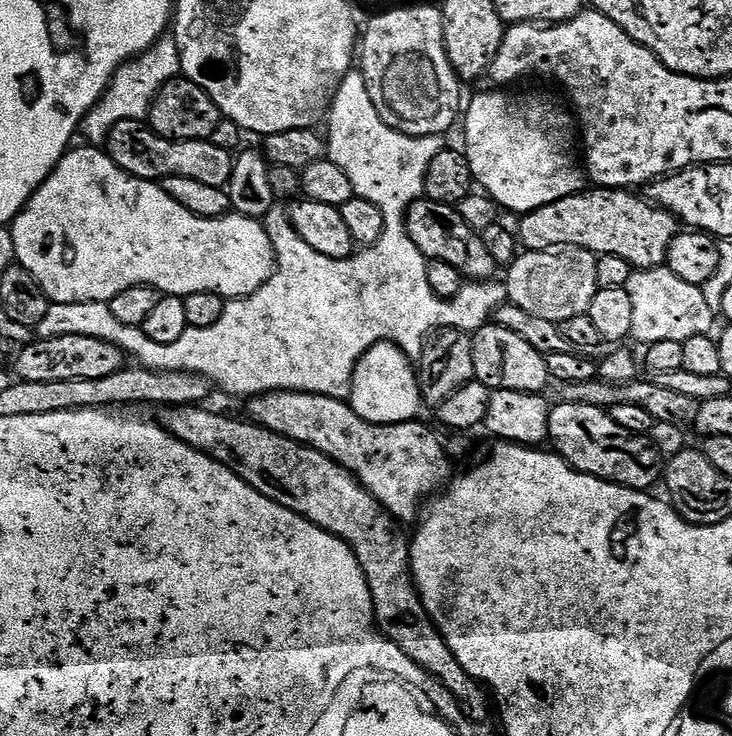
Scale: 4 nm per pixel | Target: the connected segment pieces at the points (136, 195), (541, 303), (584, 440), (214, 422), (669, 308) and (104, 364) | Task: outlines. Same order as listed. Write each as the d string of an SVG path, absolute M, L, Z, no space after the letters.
M73 147L64 153L54 171L44 179L44 185L29 198L28 205L10 225L15 263L34 274L34 282L42 286L51 303L106 304L114 294L122 294L122 290L130 290L135 284L154 286L166 296L183 298L213 292L225 301L239 300L241 296L254 294L272 277L276 251L261 221L235 214L218 218L190 214L157 181L132 176L99 147L83 147Z
M562 246L545 252L521 251L507 269L507 272L509 271L507 299L511 303L522 306L526 314L538 314L538 318L546 318L558 325L566 318L585 315L590 302L594 302L594 294L598 288L597 259L595 252L582 250L578 246Z
M552 404L548 440L554 452L580 472L622 487L652 490L661 483L666 457L647 435L631 432L614 422L611 411L589 404Z
M195 404L168 406L161 412L164 413L158 417L158 423L171 436L214 458L238 474L238 478L246 481L251 488L258 490L258 494L278 502L278 506L286 506L286 510L314 522L339 540L346 541L358 558L370 586L374 623L383 636L398 646L415 667L420 666L440 680L453 699L464 701L471 715L489 719L489 695L454 658L448 643L423 605L412 575L409 537L404 537L396 529L399 528L397 521L360 485L351 472L309 444L299 444L297 440L254 424L248 418L235 420L232 416L211 412L208 406Z
M666 266L633 271L626 290L634 307L631 339L642 343L642 346L662 341L684 343L713 331L716 310L707 305L703 289L684 282Z
M62 334L51 336L45 340L32 338L19 349L20 353L10 363L11 371L16 380L26 382L62 382L73 378L110 378L110 374L120 371L125 367L126 357L124 351L102 338L90 338L86 334Z

